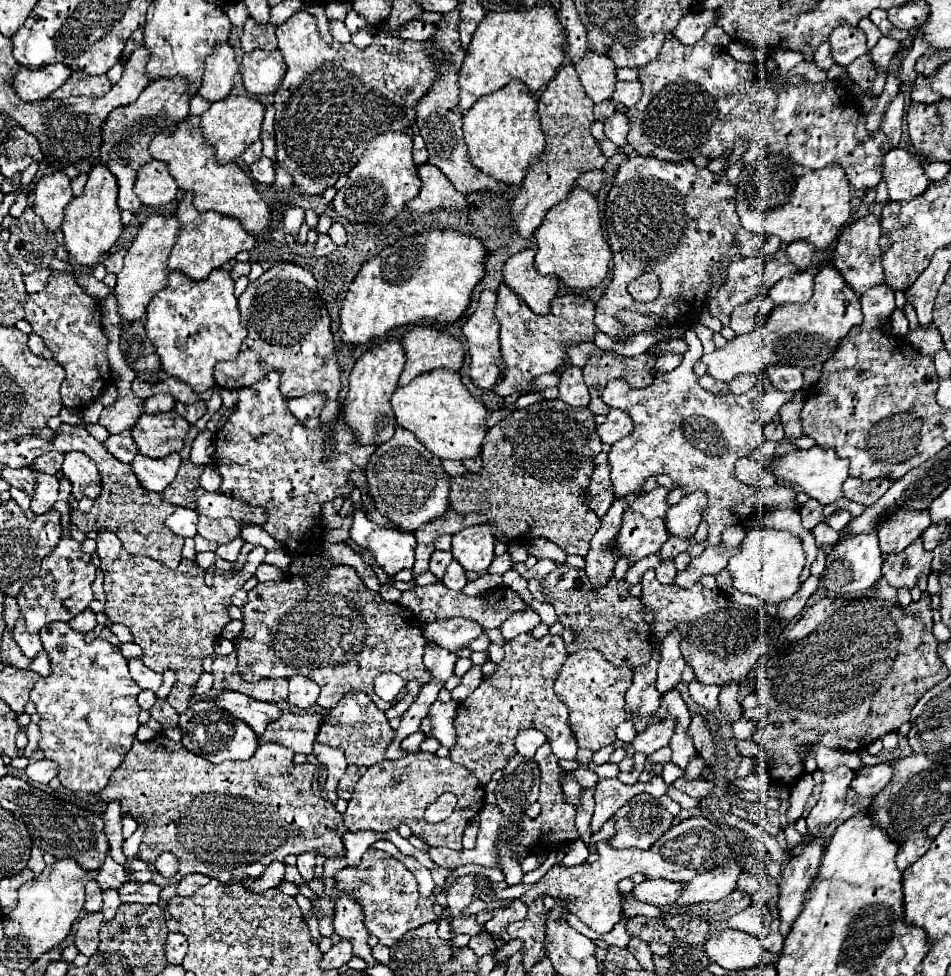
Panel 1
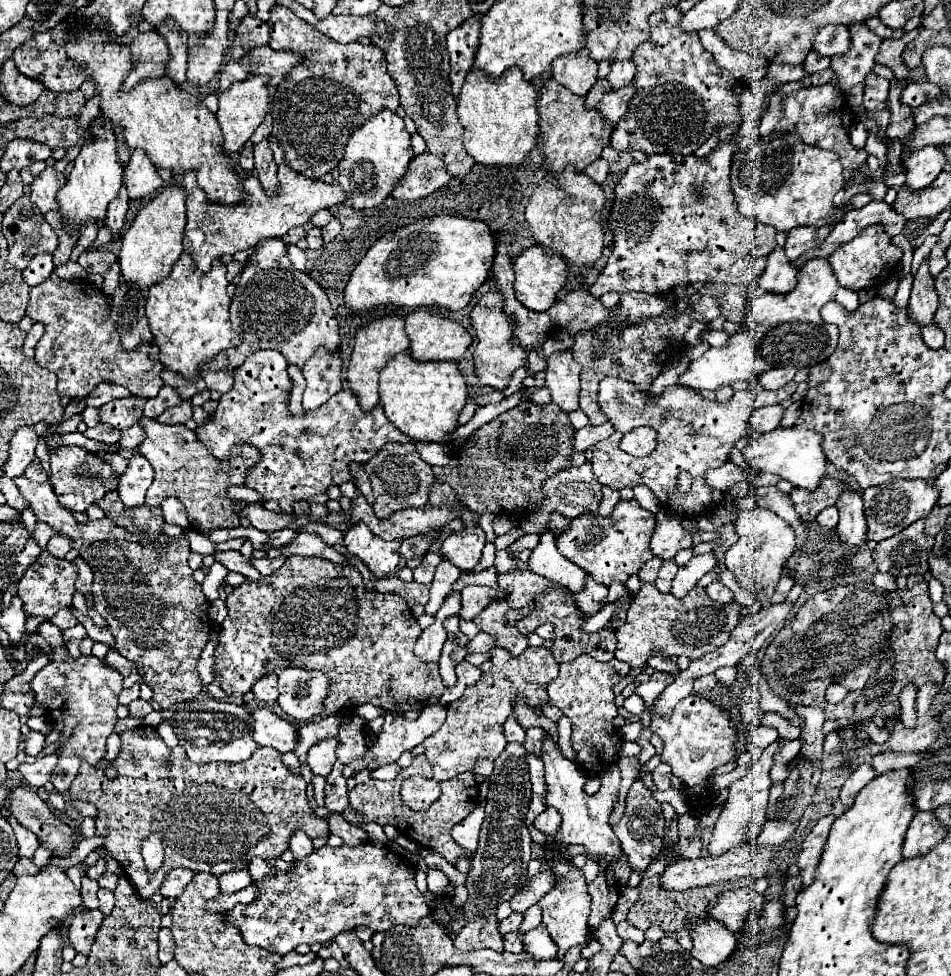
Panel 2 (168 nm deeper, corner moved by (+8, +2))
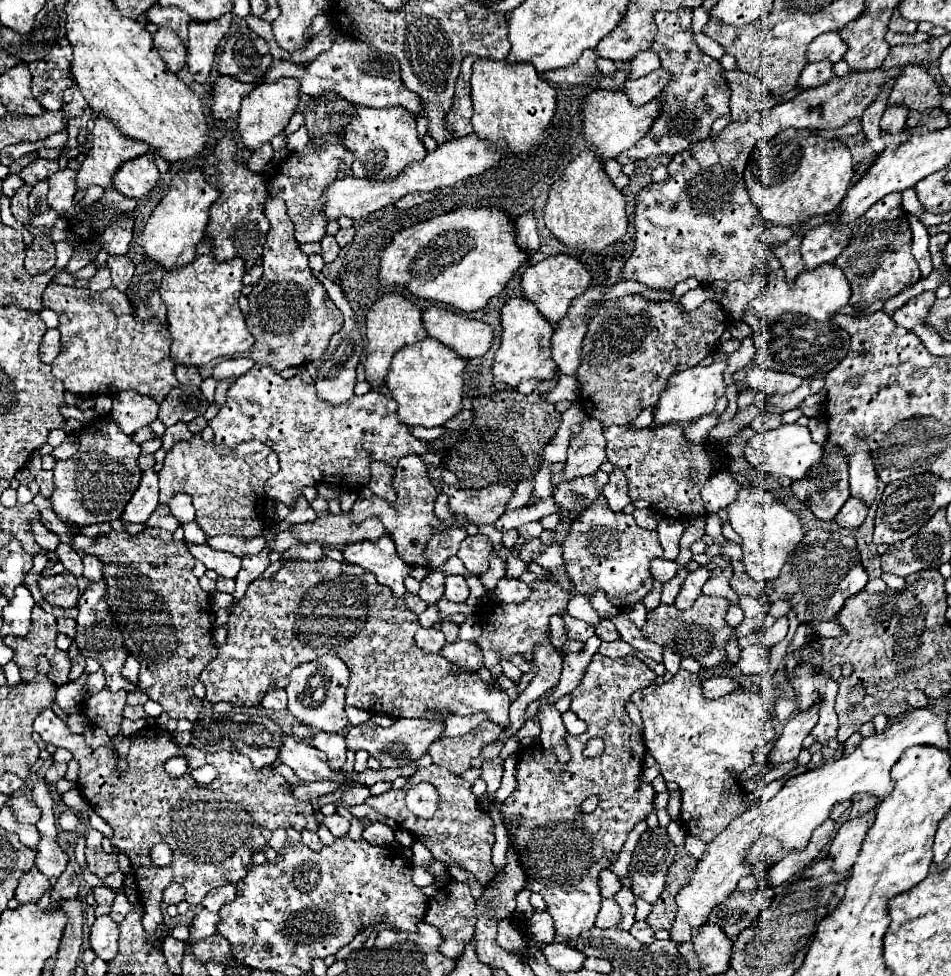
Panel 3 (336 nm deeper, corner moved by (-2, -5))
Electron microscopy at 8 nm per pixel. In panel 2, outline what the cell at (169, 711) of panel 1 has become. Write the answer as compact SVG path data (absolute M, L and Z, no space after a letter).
M134 700L130 706L128 706L128 710L130 710L130 714L132 716L136 716L136 718L144 718L146 714L150 714L152 712L152 708L150 708L150 704L146 702L146 700Z

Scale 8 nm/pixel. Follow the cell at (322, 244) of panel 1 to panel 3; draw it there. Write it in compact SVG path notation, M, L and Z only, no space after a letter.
M326 235L322 241L320 241L320 245L322 245L322 259L326 261L326 263L330 263L330 261L334 261L336 259L336 255L340 253L340 247L338 247L338 243L336 243L336 239L332 237L332 235Z

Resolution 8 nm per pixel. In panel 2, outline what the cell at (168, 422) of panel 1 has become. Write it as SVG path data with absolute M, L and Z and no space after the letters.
M140 420L140 424L146 430L146 438L140 444L142 456L148 458L148 462L154 468L154 482L152 488L146 494L148 506L160 506L164 498L178 496L178 500L186 506L188 522L198 532L208 532L214 528L230 528L240 526L238 514L234 514L234 504L240 508L246 506L246 502L236 502L226 496L228 486L244 486L246 472L252 468L260 458L262 452L252 444L240 444L230 450L230 458L216 460L206 446L198 440L198 436L188 430L182 424L168 426L160 424L156 420Z

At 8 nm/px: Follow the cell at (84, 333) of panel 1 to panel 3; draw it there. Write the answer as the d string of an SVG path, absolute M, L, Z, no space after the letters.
M50 283L44 291L44 307L58 313L60 319L60 335L62 335L62 351L52 361L52 375L60 379L66 391L86 397L100 395L116 395L120 391L138 391L140 395L148 395L156 403L162 403L170 389L178 385L174 377L174 363L170 359L170 333L166 325L160 323L138 323L132 315L132 307L128 297L118 289L110 287L106 291L92 291L84 287L66 287L58 283Z

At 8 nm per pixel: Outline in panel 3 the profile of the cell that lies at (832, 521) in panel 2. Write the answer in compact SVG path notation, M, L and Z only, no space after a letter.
M850 497L850 499L844 503L844 507L840 509L840 513L834 517L834 521L836 521L840 527L856 529L856 527L860 527L860 523L866 519L866 513L868 513L868 507L866 507L860 499Z

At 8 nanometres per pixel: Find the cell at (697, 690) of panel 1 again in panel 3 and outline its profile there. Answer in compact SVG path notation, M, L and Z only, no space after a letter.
M710 677L708 681L702 681L702 687L704 687L704 697L708 699L718 699L726 693L732 693L738 689L738 683L728 679L728 677Z

